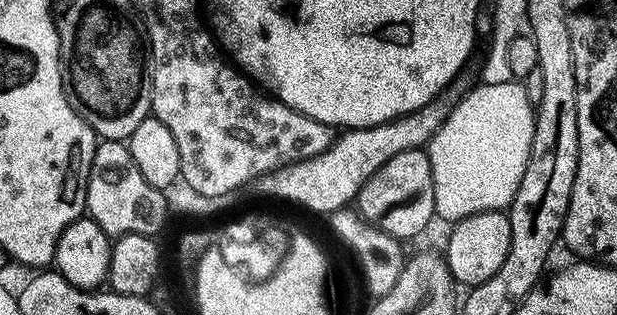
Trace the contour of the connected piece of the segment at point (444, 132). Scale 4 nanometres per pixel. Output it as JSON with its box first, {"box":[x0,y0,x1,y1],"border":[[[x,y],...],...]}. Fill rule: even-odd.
{"box":[425,79,535,223],"border":[[[512,79],[509,83],[476,84],[451,109],[445,123],[435,132],[425,152],[433,171],[435,217],[454,223],[481,211],[506,210],[517,195],[521,175],[529,159],[535,130],[535,109],[526,84]]]}

